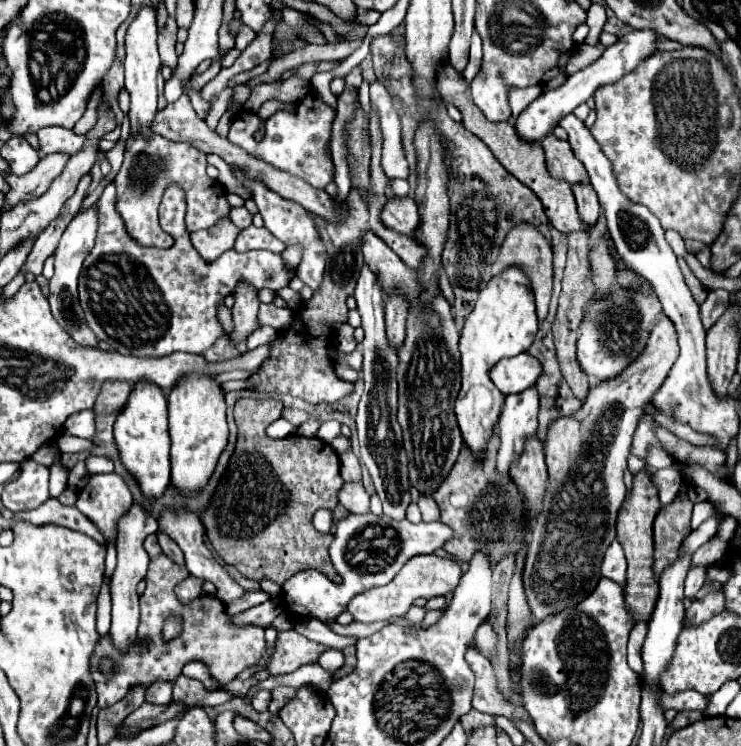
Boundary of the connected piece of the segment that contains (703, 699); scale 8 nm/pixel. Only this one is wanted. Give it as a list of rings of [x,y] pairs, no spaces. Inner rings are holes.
[[[661,689],[661,707],[663,709],[675,709],[675,711],[691,711],[691,709],[699,709],[705,711],[707,707],[707,695],[701,695],[697,691],[685,691],[685,693],[665,693]]]

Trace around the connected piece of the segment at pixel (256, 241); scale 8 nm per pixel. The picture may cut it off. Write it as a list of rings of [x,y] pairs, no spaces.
[[[247,227],[239,233],[235,249],[237,251],[251,251],[251,249],[269,249],[273,253],[281,253],[285,251],[285,243],[279,241],[275,235],[271,235],[265,227],[257,229],[257,227]]]

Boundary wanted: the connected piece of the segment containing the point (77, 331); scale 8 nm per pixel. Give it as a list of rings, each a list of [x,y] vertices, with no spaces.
[[[91,207],[83,213],[77,213],[73,217],[73,221],[69,223],[69,227],[65,229],[61,243],[55,251],[55,275],[49,281],[49,305],[51,305],[51,313],[57,319],[57,323],[73,337],[73,341],[79,341],[79,345],[85,347],[97,347],[97,337],[95,333],[85,325],[85,315],[83,309],[79,305],[79,295],[77,295],[77,277],[81,273],[81,265],[85,261],[85,257],[89,255],[89,251],[95,245],[95,235],[97,235],[97,207]]]

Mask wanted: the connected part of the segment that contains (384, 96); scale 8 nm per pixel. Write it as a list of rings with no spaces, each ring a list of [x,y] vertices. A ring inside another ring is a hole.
[[[375,81],[369,88],[370,99],[379,109],[379,121],[383,129],[383,171],[387,177],[407,179],[409,165],[401,149],[401,121],[393,107],[391,95],[381,81]]]

